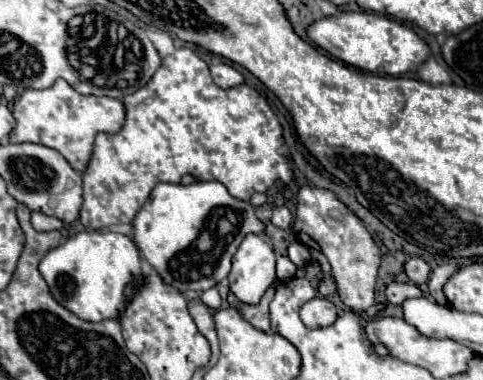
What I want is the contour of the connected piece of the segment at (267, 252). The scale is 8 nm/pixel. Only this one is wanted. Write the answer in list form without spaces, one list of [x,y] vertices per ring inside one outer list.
[[[249,234],[233,256],[233,268],[229,272],[231,292],[245,304],[257,304],[275,280],[273,248],[263,236]]]

